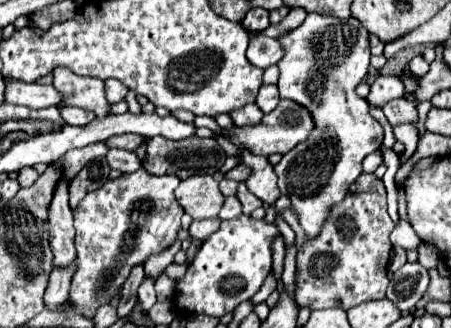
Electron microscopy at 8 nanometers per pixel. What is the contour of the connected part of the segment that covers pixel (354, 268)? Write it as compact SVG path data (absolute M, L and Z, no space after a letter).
M361 174L347 198L333 208L327 228L313 240L305 240L303 232L297 224L295 212L285 210L281 216L291 224L297 234L297 304L317 308L343 308L351 310L367 300L385 298L387 290L387 260L391 252L389 234L395 226L391 216L387 214L385 202L385 186L383 180L373 174Z

